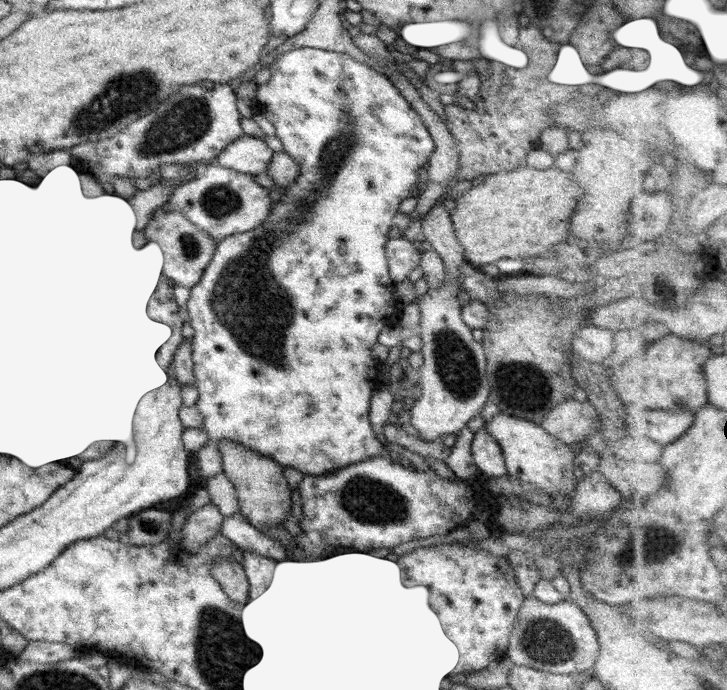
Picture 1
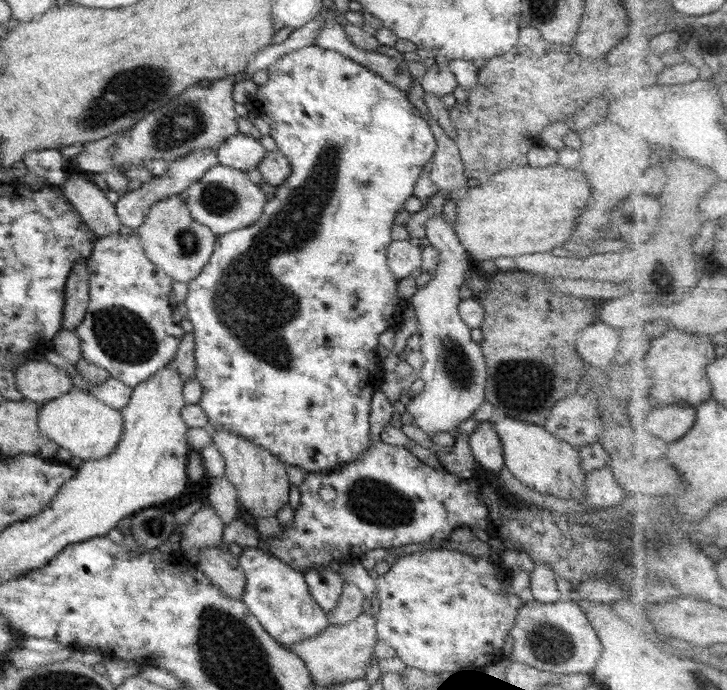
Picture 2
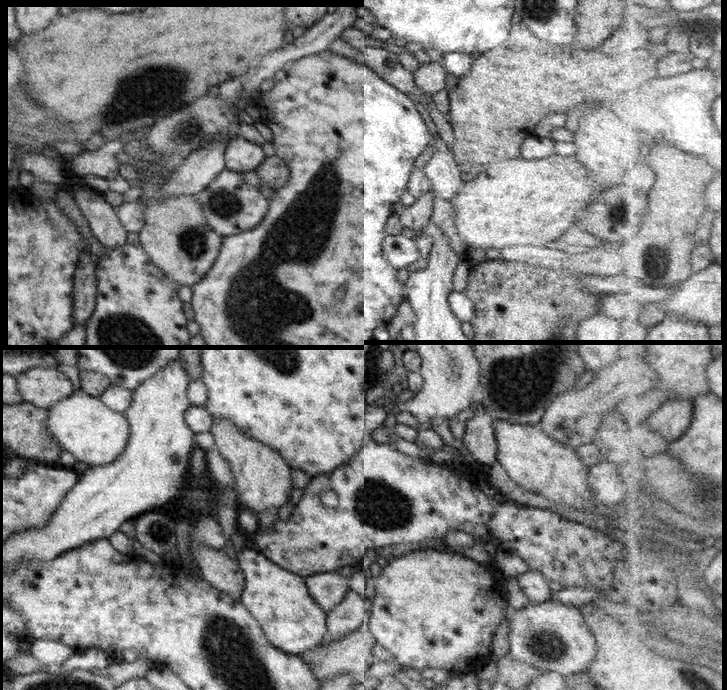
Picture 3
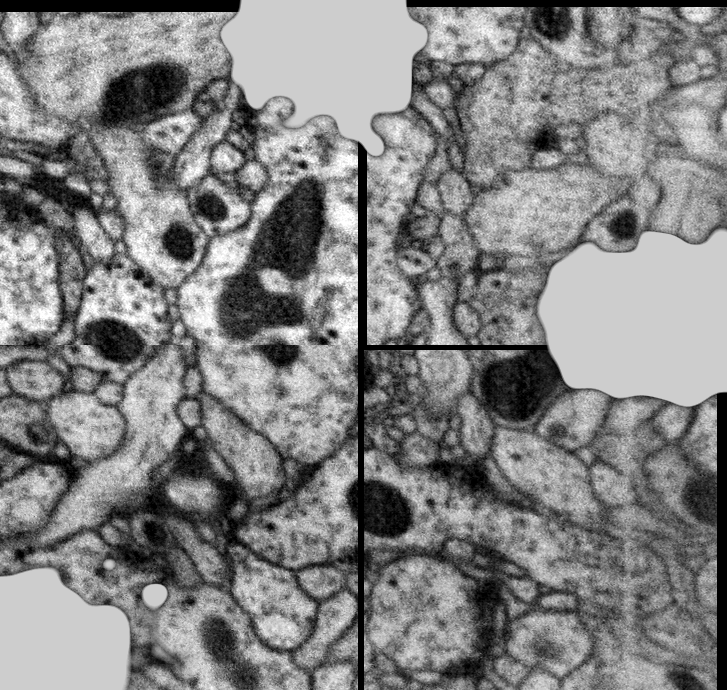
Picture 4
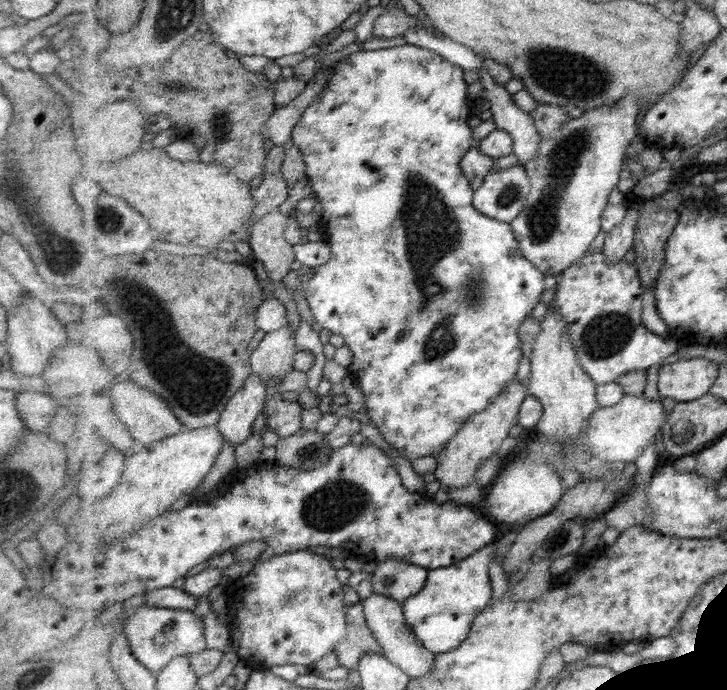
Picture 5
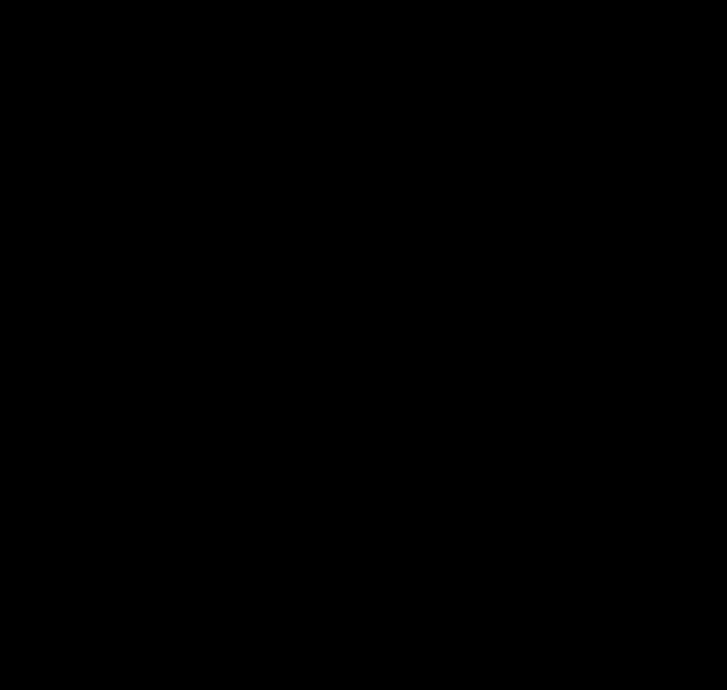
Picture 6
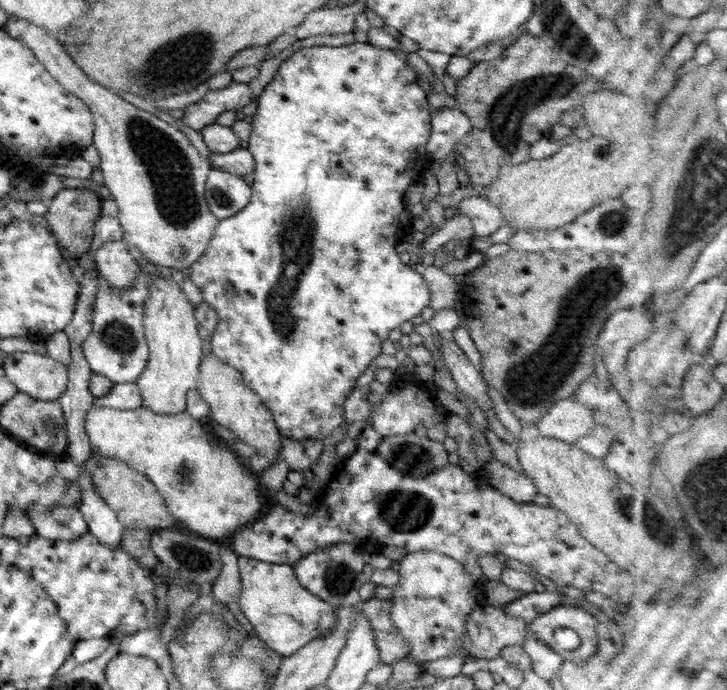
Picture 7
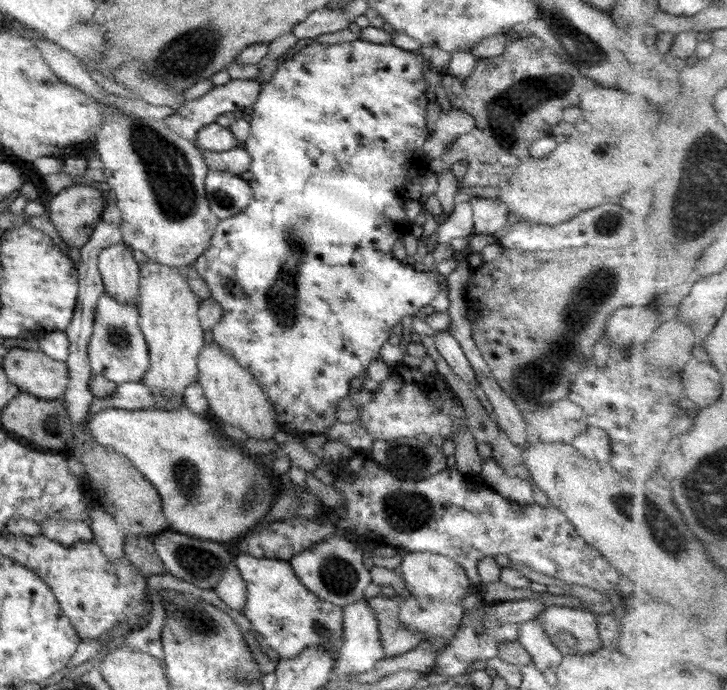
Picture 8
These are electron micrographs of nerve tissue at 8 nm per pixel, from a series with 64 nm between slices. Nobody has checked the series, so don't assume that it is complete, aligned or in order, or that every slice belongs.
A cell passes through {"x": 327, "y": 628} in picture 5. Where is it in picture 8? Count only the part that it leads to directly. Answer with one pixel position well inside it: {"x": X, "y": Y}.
{"x": 437, "y": 586}

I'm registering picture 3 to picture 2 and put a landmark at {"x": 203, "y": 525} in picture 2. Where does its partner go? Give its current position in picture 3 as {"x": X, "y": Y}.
{"x": 205, "y": 530}

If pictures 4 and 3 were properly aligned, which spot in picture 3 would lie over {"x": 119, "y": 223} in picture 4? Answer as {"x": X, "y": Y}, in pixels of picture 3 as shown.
{"x": 132, "y": 218}

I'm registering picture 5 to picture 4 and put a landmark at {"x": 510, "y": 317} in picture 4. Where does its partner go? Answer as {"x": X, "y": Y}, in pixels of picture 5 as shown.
{"x": 219, "y": 311}

